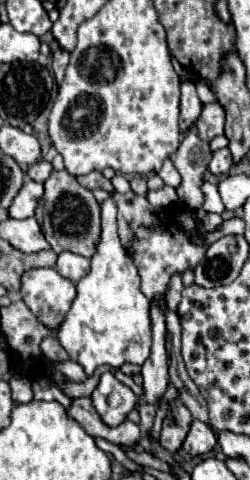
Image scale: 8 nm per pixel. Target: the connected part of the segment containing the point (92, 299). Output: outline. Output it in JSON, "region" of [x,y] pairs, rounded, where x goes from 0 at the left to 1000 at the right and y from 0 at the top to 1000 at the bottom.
{"region":[[[448,410],[408,423],[408,490],[368,535],[368,560],[304,594],[304,623],[224,685],[224,706],[264,727],[280,752],[320,756],[344,777],[400,760],[480,765],[496,756],[568,760],[600,740],[608,685],[592,623],[560,606],[560,573],[512,523],[488,515],[464,477],[464,427]]]}

